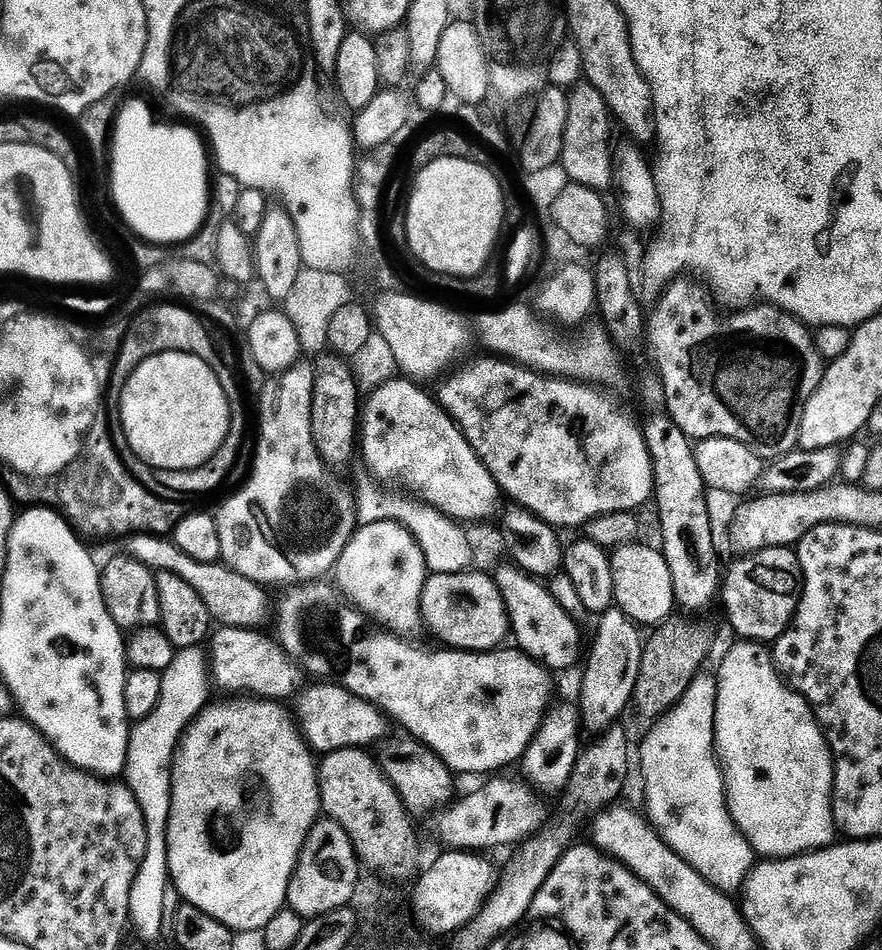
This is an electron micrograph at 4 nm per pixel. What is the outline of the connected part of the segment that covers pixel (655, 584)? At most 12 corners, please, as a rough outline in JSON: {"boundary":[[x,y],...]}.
{"boundary":[[633,542],[610,568],[615,603],[659,626],[673,613],[659,547]]}

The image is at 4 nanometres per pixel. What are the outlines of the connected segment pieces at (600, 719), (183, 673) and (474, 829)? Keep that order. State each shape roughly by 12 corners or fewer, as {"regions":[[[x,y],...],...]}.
{"regions":[[[634,632],[595,640],[580,688],[585,731],[602,734],[635,697]],[[179,649],[129,731],[123,775],[151,859],[167,853],[172,761],[207,707],[207,651]],[[497,775],[440,822],[452,850],[519,845],[546,824],[523,779]]]}

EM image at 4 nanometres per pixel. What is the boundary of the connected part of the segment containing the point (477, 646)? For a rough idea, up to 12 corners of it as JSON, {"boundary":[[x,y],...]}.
{"boundary":[[435,573],[422,616],[456,650],[510,636],[491,575]]}

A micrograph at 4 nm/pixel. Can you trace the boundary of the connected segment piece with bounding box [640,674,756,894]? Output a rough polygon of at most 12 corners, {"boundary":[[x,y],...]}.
{"boundary":[[715,675],[640,748],[648,822],[720,892],[756,855],[729,814]]}

